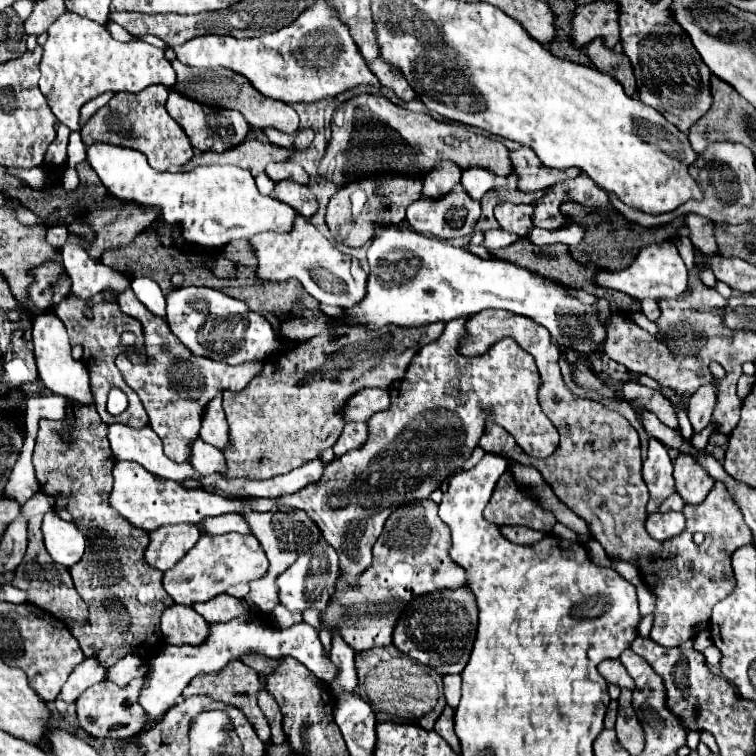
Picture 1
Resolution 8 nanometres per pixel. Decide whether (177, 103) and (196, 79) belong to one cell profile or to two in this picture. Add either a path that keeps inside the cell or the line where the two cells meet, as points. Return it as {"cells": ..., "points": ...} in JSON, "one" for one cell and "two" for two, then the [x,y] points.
{"cells":"two","points":[[173,88],[185,93],[187,98],[192,98],[197,102],[201,102],[201,104],[228,108],[240,112],[250,124],[250,127]]}

